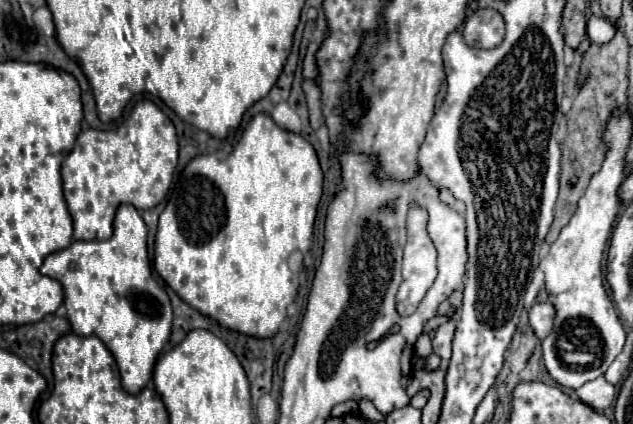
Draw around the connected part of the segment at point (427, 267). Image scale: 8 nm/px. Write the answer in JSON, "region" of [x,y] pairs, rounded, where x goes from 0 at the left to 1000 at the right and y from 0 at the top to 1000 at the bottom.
{"region":[[[649,491],[643,509],[643,580],[637,590],[637,670],[630,675],[630,689],[627,689],[627,736],[633,745],[656,736],[659,717],[668,708],[671,689],[681,679],[690,651],[690,623],[687,623],[690,590],[684,585],[684,571],[675,557],[671,528],[675,528],[671,495]]]}

